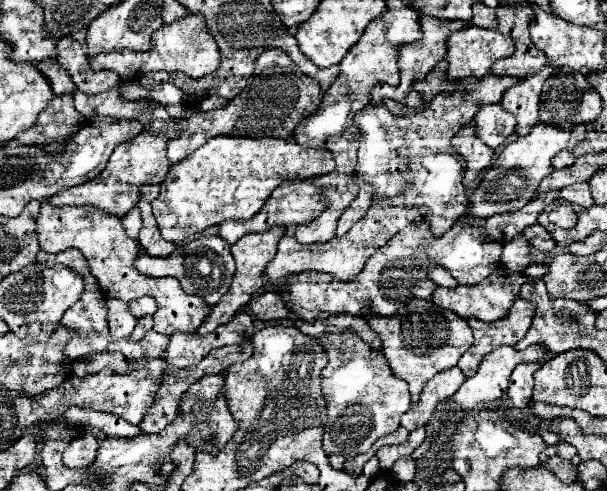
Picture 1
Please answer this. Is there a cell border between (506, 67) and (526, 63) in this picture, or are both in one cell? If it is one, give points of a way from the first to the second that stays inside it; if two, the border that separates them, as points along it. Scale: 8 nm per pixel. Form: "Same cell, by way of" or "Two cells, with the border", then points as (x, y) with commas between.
Same cell, by way of (516, 64)

